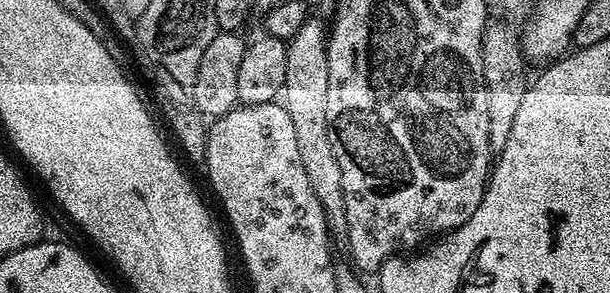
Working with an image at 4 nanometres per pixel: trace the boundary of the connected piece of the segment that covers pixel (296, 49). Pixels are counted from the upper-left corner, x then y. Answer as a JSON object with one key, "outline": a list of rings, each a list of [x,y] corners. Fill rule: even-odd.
{"outline":[[[308,17],[297,34],[288,41],[286,74],[281,93],[283,105],[293,121],[296,131],[297,150],[302,166],[312,183],[325,210],[328,232],[336,249],[348,251],[348,218],[341,186],[341,168],[332,148],[330,120],[328,118],[329,68],[326,47],[326,31],[318,17]]]}

